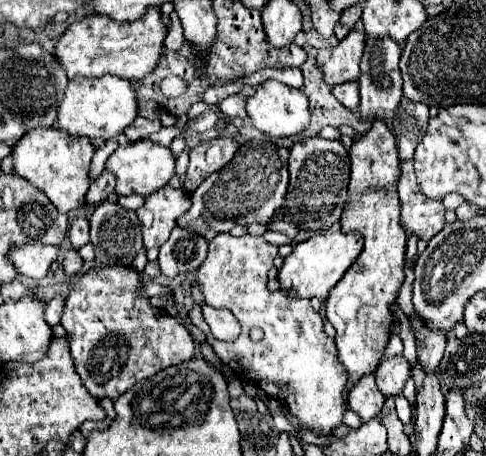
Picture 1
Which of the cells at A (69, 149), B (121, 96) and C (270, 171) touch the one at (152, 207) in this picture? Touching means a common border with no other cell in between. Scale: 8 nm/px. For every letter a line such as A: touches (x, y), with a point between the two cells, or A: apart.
A: apart
B: apart
C: touches (186, 210)

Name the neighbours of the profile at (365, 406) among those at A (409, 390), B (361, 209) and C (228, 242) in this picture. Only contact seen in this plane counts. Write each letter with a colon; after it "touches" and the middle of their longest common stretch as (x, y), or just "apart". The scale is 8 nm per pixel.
A: apart
B: touches (359, 379)
C: touches (346, 399)

